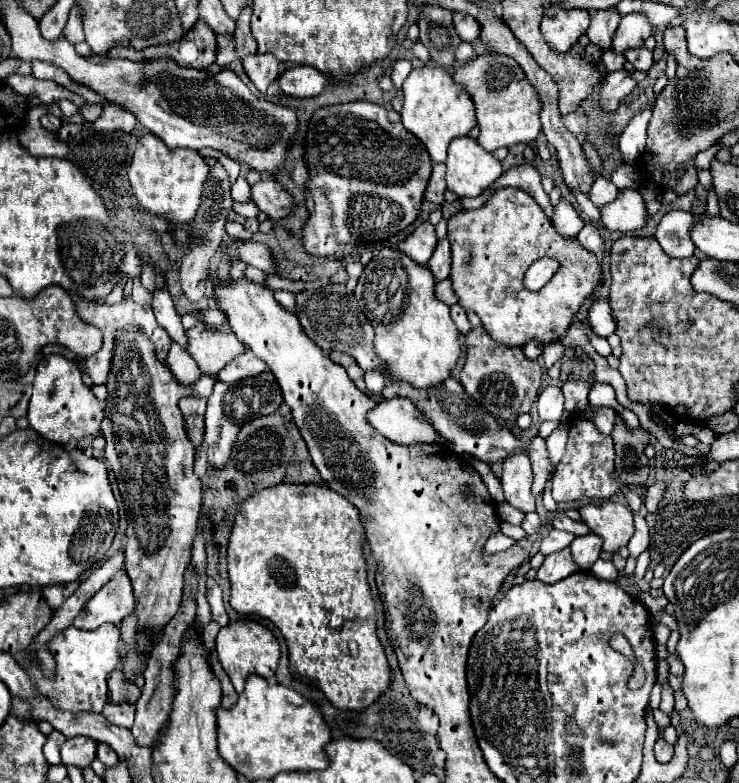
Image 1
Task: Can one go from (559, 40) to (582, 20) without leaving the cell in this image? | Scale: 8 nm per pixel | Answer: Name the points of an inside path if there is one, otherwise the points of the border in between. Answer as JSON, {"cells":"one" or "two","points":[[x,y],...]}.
{"cells":"one","points":[[571,24]]}

